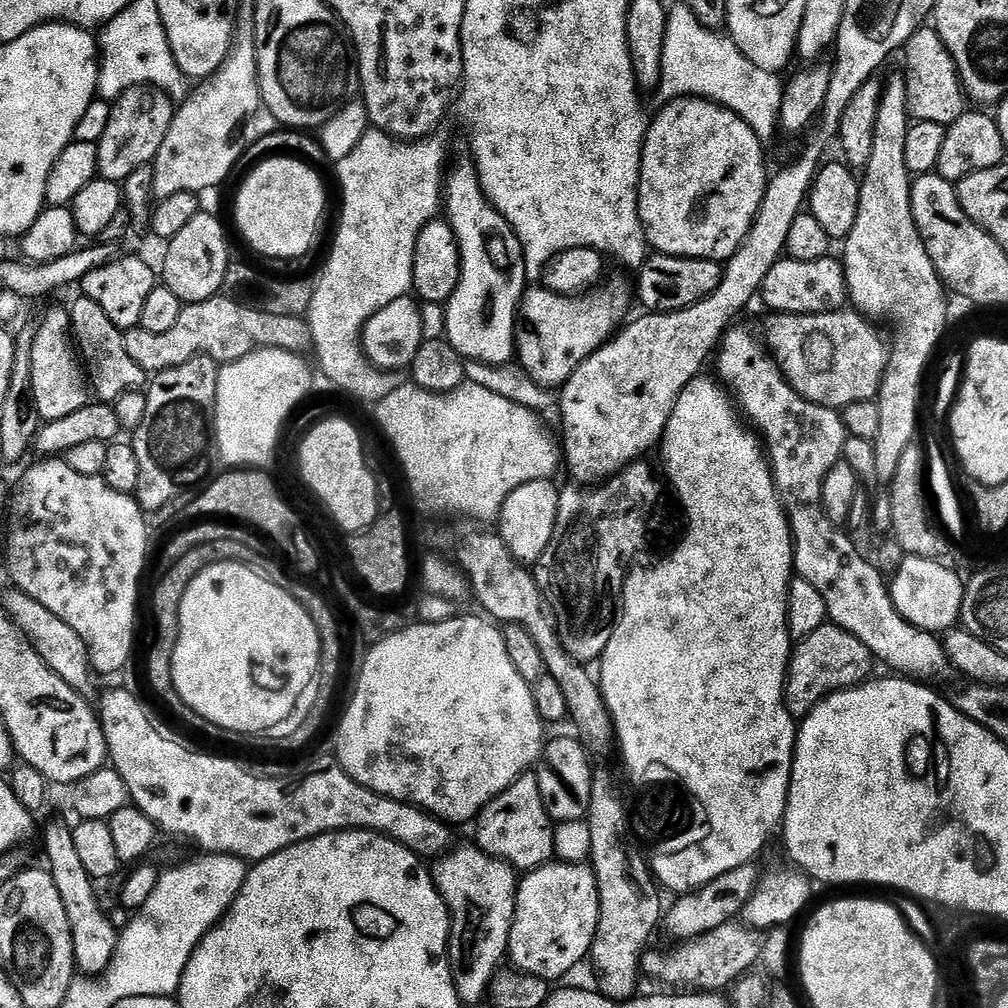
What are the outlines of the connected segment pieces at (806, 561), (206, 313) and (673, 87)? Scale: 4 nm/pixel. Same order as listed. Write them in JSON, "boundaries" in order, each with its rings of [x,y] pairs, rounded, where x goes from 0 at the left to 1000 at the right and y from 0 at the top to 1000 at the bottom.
{"boundaries":[[[[837,526],[825,532],[825,536],[829,536],[829,552],[788,552],[788,563],[793,574],[804,577],[804,581],[815,589],[822,616],[847,629],[847,633],[860,641],[872,658],[874,655],[894,672],[919,677],[923,671],[933,671],[941,666],[934,632],[908,623],[903,616],[895,613],[895,609],[891,609],[878,572],[862,553],[860,556],[845,541],[843,533]]],[[[219,292],[208,295],[204,300],[184,302],[181,312],[177,312],[177,319],[161,331],[136,323],[123,329],[123,338],[129,355],[133,355],[143,369],[154,371],[181,363],[181,359],[187,359],[195,351],[212,355],[219,362],[232,359],[255,345],[275,345],[298,351],[303,348],[301,345],[307,344],[308,334],[305,320],[297,313],[264,312],[260,308],[228,300],[228,296]]],[[[673,2],[663,11],[657,71],[651,91],[659,101],[684,97],[703,99],[714,104],[714,95],[706,95],[706,91],[730,91],[726,83],[714,83],[714,79],[730,79],[730,60],[737,56],[724,36],[701,28],[687,9]]]]}

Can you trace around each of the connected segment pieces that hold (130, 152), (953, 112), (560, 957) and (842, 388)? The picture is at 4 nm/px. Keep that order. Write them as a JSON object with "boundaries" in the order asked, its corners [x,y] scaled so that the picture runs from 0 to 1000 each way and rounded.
{"boundaries":[[[[152,86],[131,87],[121,92],[111,103],[109,121],[105,121],[105,131],[95,144],[95,169],[98,178],[122,181],[138,167],[150,164],[161,145],[161,137],[165,137],[165,129],[169,129],[172,110],[172,100],[163,91]]],[[[913,26],[905,33],[895,49],[897,63],[901,71],[896,72],[901,98],[901,114],[906,120],[931,121],[938,125],[944,123],[958,109],[958,92],[952,81],[952,70],[948,67],[942,50],[935,42],[928,27]]],[[[545,855],[538,858],[537,861],[531,861],[529,865],[523,866],[515,874],[512,883],[512,906],[510,907],[510,915],[508,916],[508,922],[506,923],[505,937],[503,951],[507,954],[509,961],[515,962],[523,968],[532,968],[534,971],[540,971],[545,974],[551,974],[559,970],[563,964],[567,964],[575,955],[584,951],[587,936],[591,930],[591,924],[593,923],[593,907],[595,906],[595,896],[593,895],[593,879],[591,878],[591,869],[587,866],[586,860],[583,857],[558,857],[555,855]]],[[[848,308],[832,310],[813,310],[807,313],[789,312],[766,312],[762,317],[761,344],[768,354],[771,363],[776,367],[782,381],[792,391],[809,401],[820,405],[835,407],[847,399],[869,397],[873,391],[873,380],[877,377],[877,369],[881,365],[883,352],[882,342],[877,341],[873,329],[862,314]]]]}

